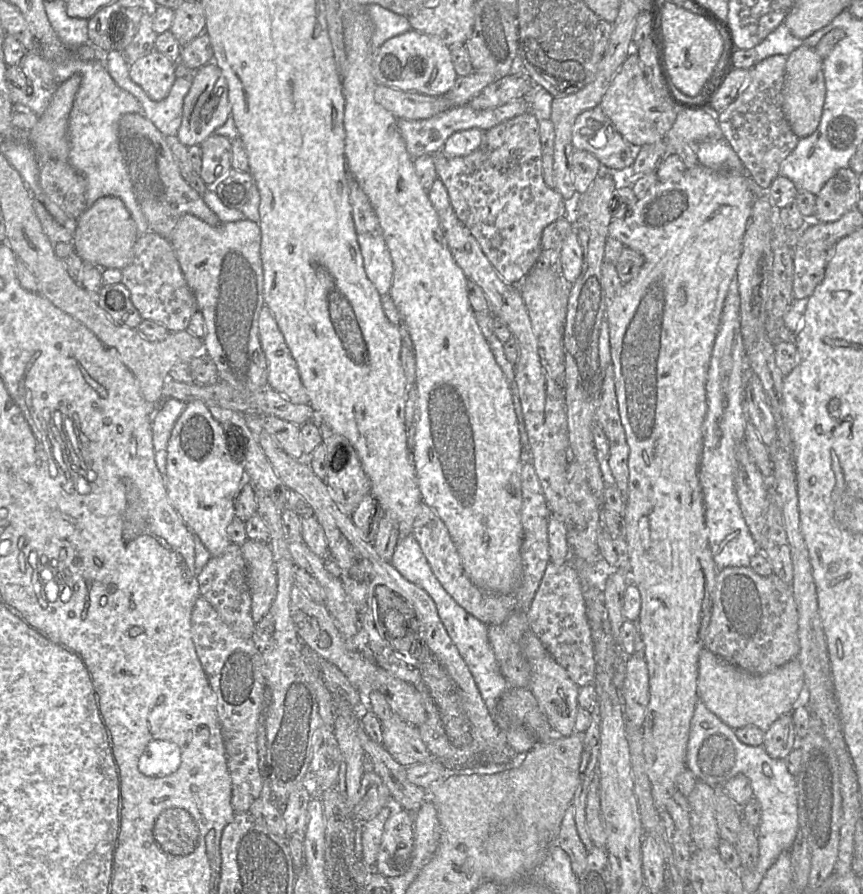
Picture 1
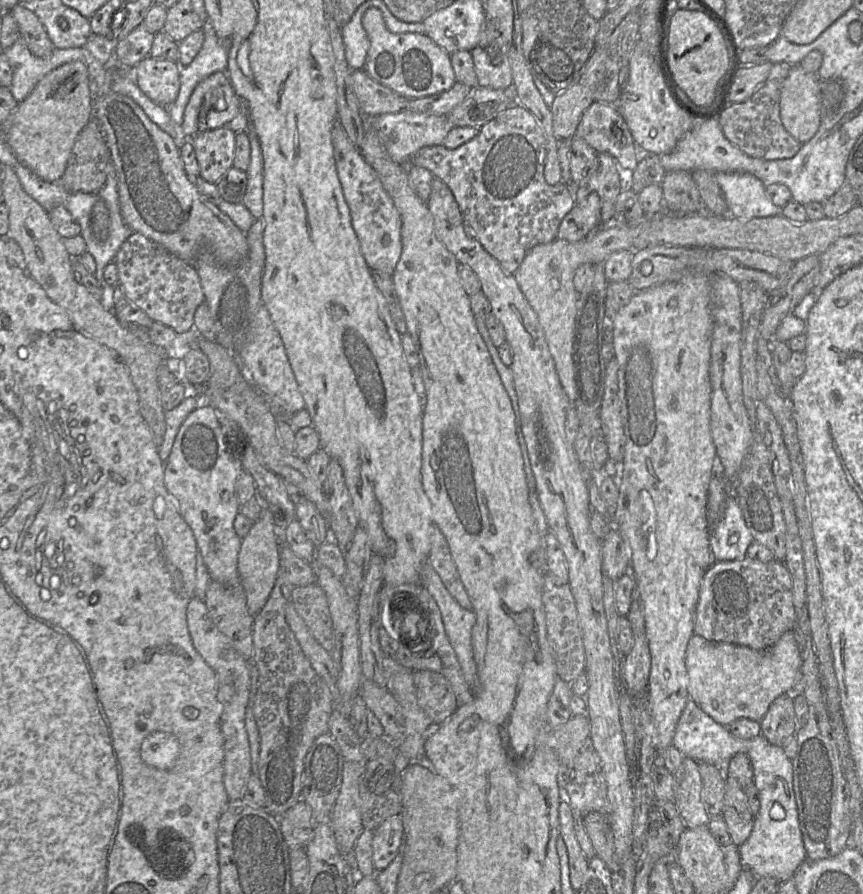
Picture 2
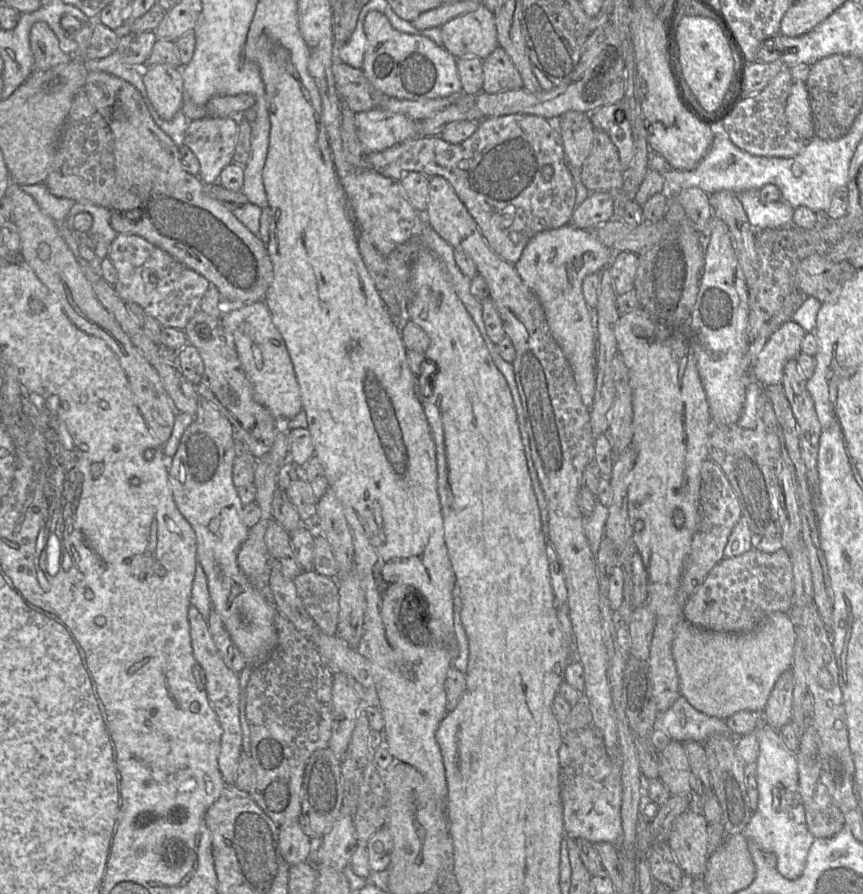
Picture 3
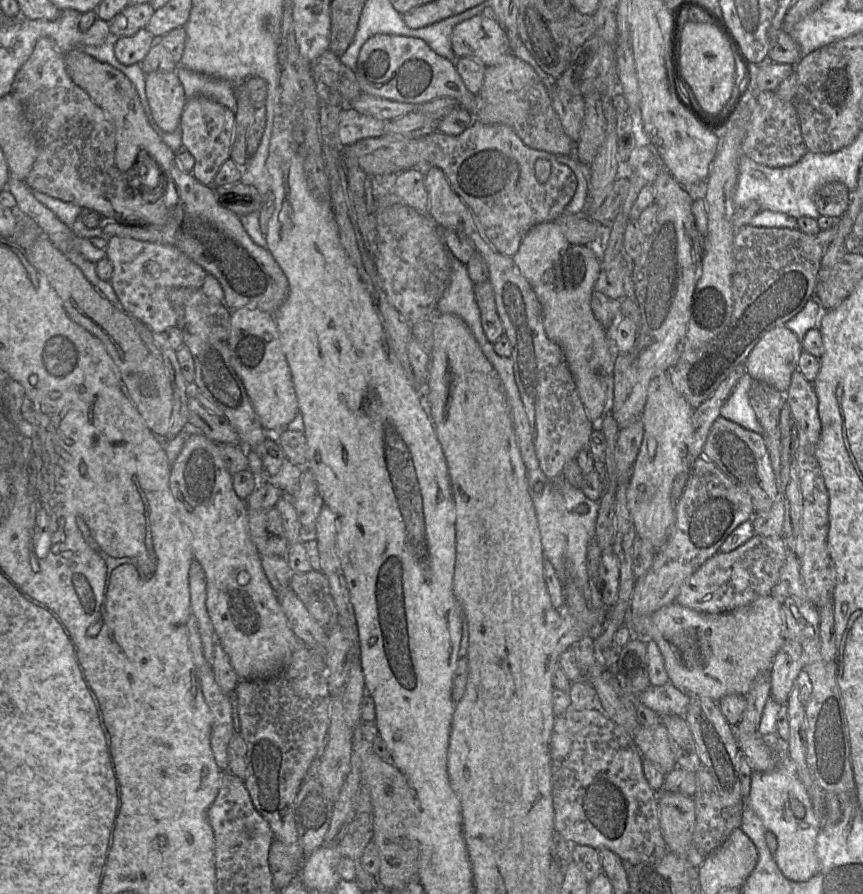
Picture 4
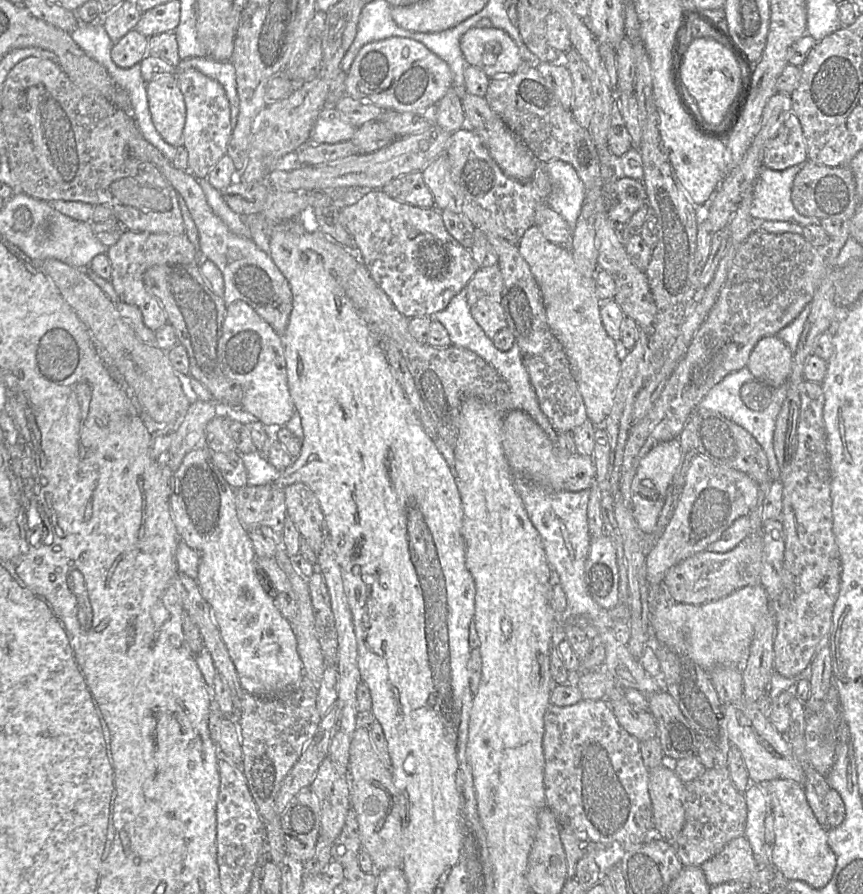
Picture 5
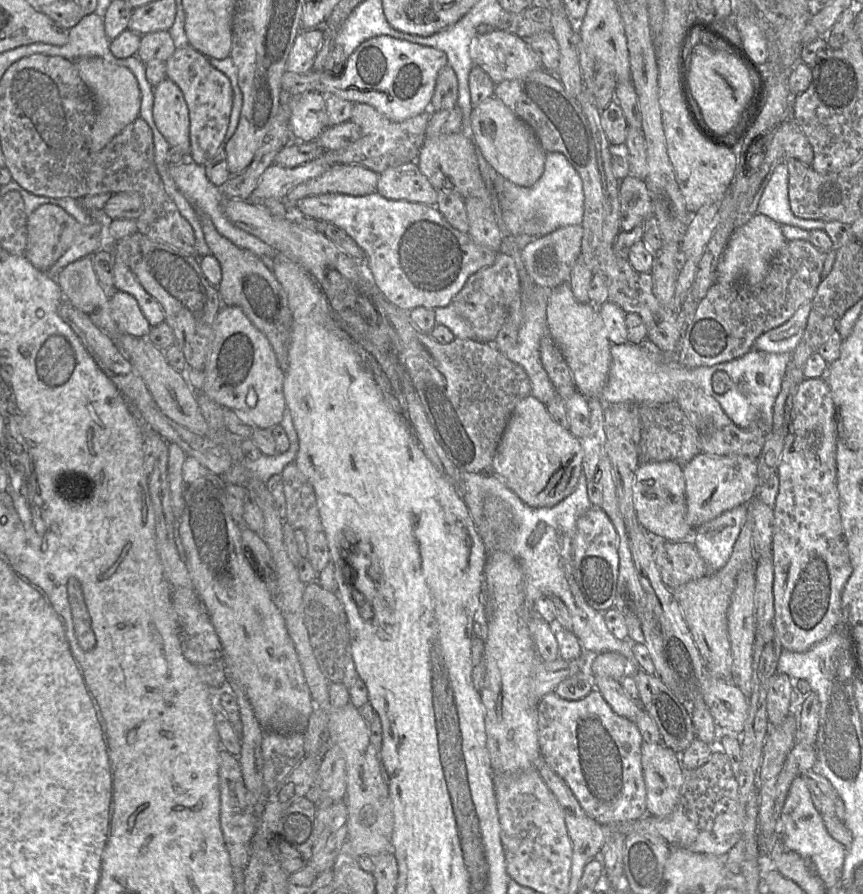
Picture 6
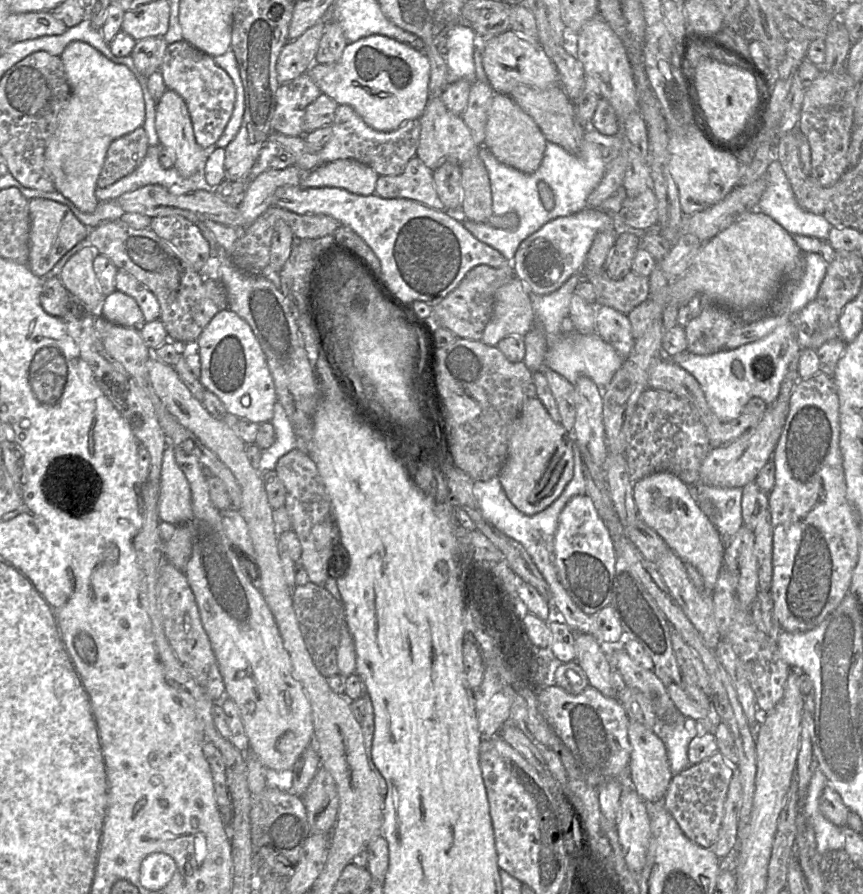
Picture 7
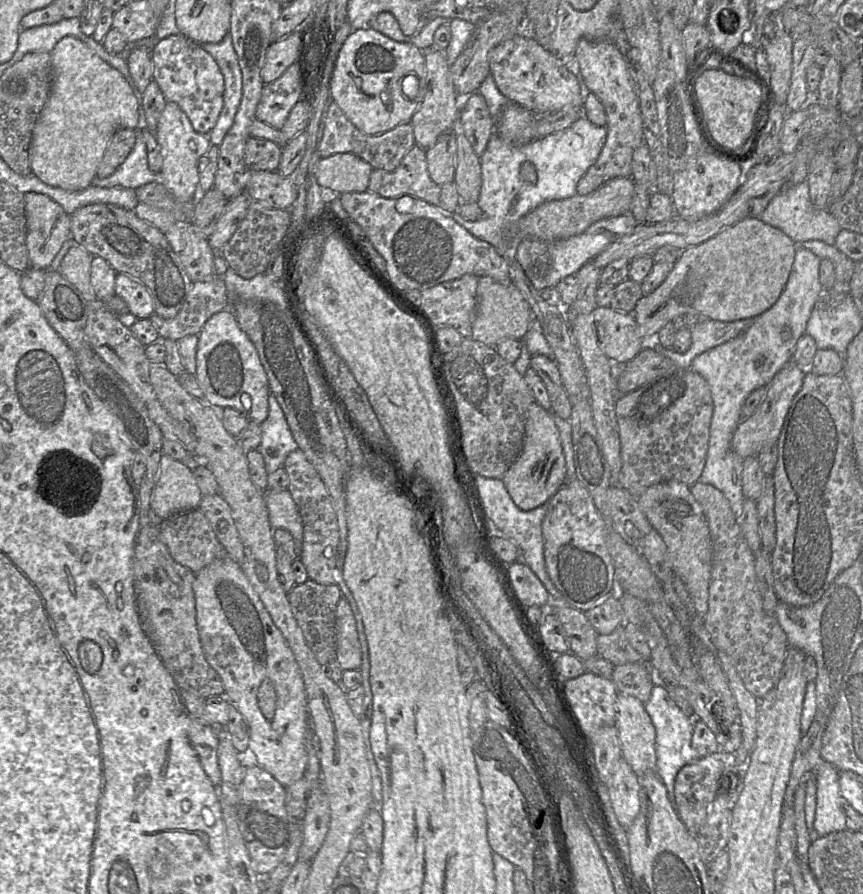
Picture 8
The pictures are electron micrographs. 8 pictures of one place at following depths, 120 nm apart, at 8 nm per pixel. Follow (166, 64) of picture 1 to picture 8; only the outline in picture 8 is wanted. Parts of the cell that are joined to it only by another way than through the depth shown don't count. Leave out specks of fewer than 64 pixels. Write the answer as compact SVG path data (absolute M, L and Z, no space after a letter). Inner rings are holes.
M168 101L154 133L163 157L161 183L181 202L195 202L200 193L199 173L201 158L210 147L208 135L194 130L185 112L175 102Z

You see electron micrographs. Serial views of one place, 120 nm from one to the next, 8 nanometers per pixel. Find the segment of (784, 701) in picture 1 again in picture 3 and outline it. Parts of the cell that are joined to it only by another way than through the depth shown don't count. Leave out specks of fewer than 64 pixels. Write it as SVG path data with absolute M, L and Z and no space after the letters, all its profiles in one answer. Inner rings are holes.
M778 611L768 614L747 634L713 632L682 619L676 626L672 642L679 691L695 709L722 720L742 710L761 713L778 677L792 667L795 640L796 632L788 614Z

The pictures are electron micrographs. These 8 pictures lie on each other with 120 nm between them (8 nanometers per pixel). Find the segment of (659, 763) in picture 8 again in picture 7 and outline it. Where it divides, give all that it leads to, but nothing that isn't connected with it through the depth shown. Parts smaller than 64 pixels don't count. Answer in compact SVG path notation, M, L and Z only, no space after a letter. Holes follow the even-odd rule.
M679 714L672 722L658 722L656 734L666 746L671 772L674 775L686 769L690 764L688 746L698 735L699 721Z

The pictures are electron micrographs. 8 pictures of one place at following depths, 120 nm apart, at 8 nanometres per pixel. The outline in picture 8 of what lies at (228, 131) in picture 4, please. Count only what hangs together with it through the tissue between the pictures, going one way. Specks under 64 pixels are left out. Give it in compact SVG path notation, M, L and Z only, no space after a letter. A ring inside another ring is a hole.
M181 33L156 40L152 49L153 80L165 99L175 102L185 112L194 130L208 135L214 128L224 103L224 77L214 58Z

